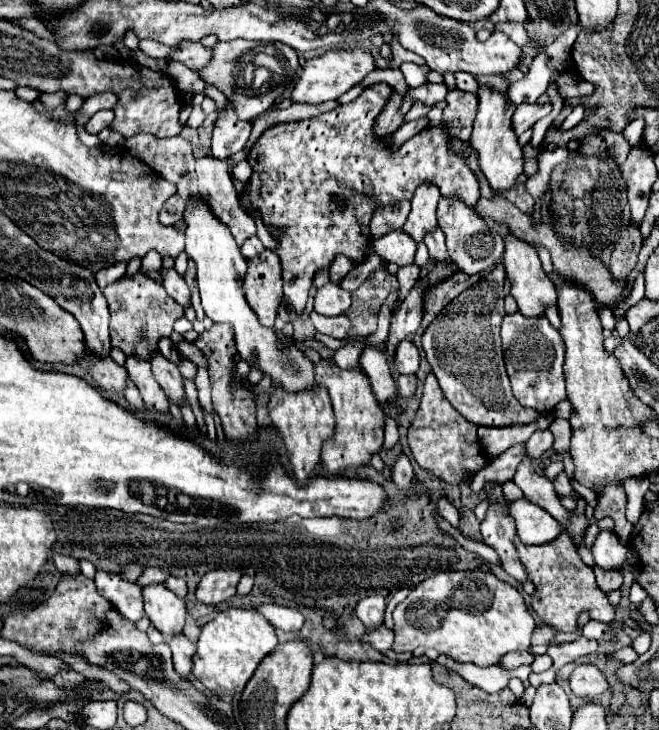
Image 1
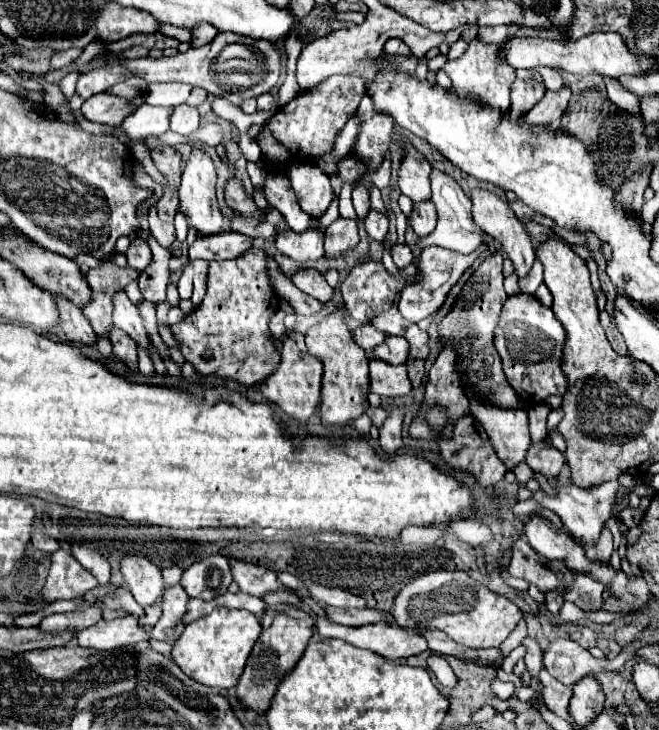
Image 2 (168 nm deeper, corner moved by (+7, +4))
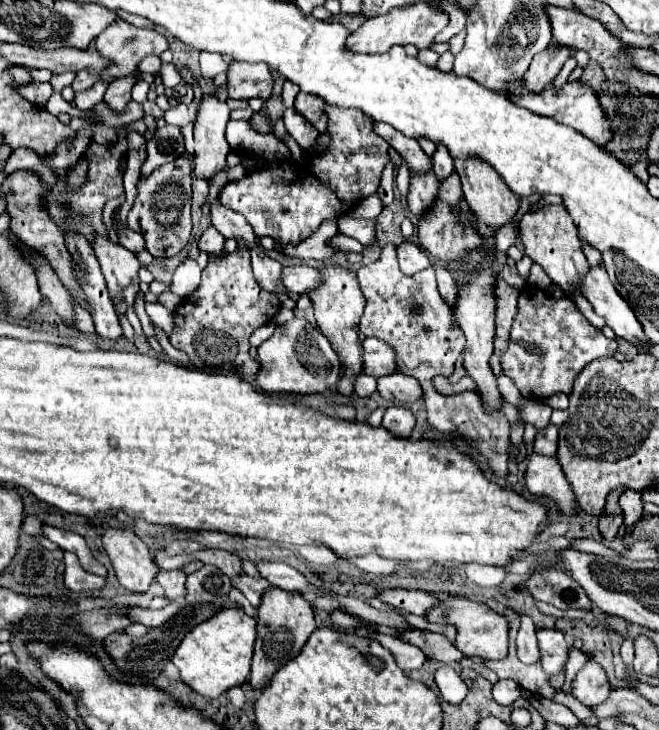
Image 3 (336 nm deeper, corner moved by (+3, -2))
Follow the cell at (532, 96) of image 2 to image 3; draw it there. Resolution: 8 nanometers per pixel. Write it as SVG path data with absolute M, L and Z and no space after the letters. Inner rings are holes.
M559 45L555 51L537 53L523 77L525 87L529 87L529 91L541 91L547 83L551 83L557 77L569 55L571 55L571 47L567 45Z

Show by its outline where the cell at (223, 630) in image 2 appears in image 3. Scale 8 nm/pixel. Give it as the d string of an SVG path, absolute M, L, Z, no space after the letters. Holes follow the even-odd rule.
M223 609L209 621L189 631L173 655L181 681L203 697L215 699L235 685L243 685L249 677L257 621L247 617L243 609Z

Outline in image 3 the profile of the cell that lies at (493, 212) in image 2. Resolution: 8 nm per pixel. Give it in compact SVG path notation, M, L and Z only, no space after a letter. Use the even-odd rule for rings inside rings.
M457 157L455 171L461 177L465 199L479 221L497 229L515 217L515 211L519 207L519 197L513 195L513 191L509 191L509 187L505 187L505 181L497 175L497 171L487 161L477 159L477 157Z

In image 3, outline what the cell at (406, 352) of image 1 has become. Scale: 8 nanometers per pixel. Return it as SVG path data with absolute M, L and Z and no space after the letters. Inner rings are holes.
M365 339L363 343L363 369L361 373L371 375L371 377L383 377L383 375L391 375L397 371L395 365L395 355L393 349L387 347L385 343L381 343L379 339Z

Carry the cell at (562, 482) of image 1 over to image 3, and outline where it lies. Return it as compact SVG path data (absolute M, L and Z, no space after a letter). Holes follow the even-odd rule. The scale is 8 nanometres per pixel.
M549 423L545 429L537 429L535 435L535 443L533 449L541 455L553 455L555 457L555 449L557 449L557 427L553 423Z

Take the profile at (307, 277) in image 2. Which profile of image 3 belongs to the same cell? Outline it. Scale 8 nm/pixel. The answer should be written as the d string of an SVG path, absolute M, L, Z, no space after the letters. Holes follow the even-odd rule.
M297 263L297 265L287 265L283 269L283 285L291 293L305 293L319 283L317 269L307 265L307 263Z

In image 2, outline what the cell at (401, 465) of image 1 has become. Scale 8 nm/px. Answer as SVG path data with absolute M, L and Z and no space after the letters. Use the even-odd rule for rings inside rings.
M393 409L383 427L379 429L379 445L385 451L385 455L393 455L401 449L401 423L403 423L403 411Z

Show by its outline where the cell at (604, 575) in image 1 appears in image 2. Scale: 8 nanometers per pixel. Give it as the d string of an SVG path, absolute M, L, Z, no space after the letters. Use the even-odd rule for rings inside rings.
M605 527L605 529L601 531L601 537L599 537L597 545L587 547L587 549L585 549L585 555L587 555L587 559L593 561L593 563L609 565L609 561L611 561L611 553L613 553L613 537L611 537L609 529Z

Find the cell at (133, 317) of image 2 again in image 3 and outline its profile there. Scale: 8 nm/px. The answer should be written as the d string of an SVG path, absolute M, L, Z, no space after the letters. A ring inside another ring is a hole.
M101 235L95 237L93 249L101 263L101 271L105 275L111 299L115 303L115 311L125 313L127 305L125 305L125 297L123 297L123 287L127 287L131 283L131 277L137 275L141 263L137 261L135 253L131 253L123 245L113 243L111 239L101 237Z

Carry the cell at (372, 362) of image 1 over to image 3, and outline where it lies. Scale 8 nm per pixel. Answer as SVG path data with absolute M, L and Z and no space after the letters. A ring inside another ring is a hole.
M401 373L379 377L377 383L379 383L377 389L379 389L381 397L387 399L387 401L413 403L413 401L417 401L423 395L421 385L417 383L417 379L407 377L407 375L401 375Z

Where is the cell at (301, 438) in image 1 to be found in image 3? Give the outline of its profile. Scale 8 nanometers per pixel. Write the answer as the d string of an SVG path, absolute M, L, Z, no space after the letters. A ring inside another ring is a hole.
M293 317L291 321L277 325L273 335L259 345L259 363L261 369L257 373L257 387L265 393L297 393L297 395L313 395L333 389L339 381L341 361L331 347L329 339L319 331L315 323L305 317ZM307 347L305 355L299 357L299 349Z

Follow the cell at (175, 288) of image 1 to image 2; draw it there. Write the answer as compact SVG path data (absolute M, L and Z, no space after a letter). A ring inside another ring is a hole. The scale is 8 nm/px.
M139 239L131 241L131 247L129 247L129 251L127 251L127 263L129 263L131 267L135 267L137 271L145 271L151 261L153 261L151 249L149 249L143 241L139 241Z

